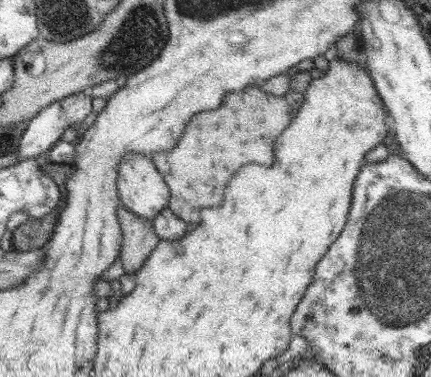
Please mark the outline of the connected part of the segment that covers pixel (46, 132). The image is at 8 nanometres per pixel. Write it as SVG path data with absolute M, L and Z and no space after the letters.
M86 91L54 101L33 116L21 136L18 161L28 158L41 159L69 127L82 123L92 112L92 96Z

